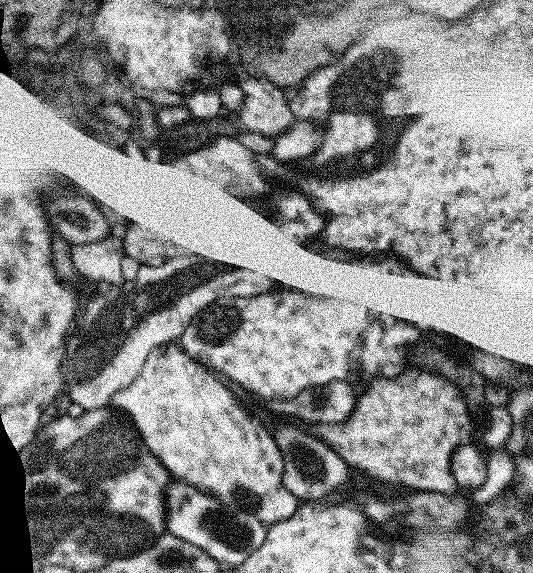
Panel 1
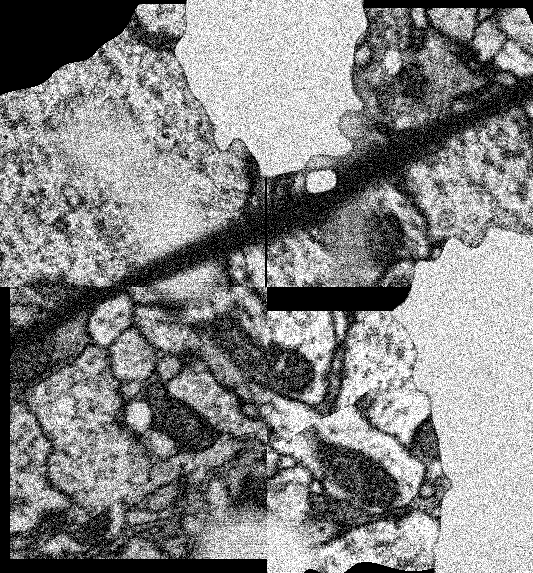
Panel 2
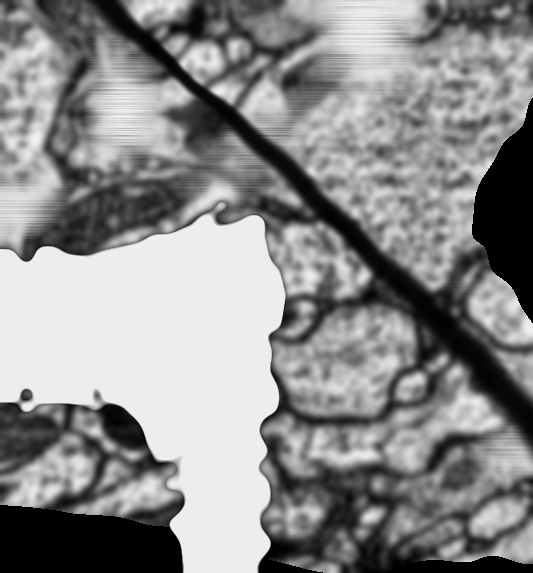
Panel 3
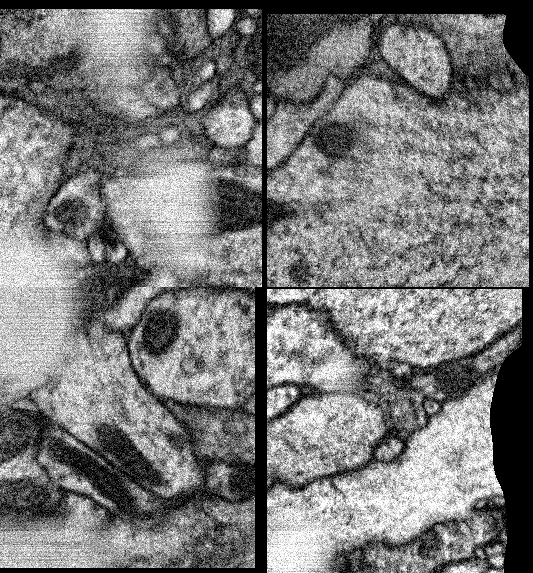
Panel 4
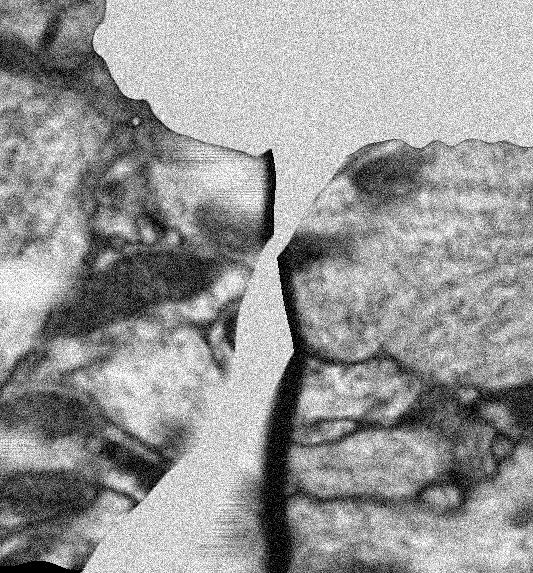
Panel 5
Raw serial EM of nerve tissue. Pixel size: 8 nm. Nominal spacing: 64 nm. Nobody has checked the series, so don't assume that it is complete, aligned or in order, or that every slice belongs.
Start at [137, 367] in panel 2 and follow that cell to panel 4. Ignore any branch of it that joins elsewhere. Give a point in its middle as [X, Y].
[228, 123]

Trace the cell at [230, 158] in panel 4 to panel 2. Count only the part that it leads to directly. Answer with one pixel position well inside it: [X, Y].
[167, 366]

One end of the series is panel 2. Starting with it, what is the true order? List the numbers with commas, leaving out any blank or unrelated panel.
2, 1, 3, 5, 4

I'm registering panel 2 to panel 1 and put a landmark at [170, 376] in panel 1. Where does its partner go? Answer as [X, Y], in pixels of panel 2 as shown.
[388, 393]

